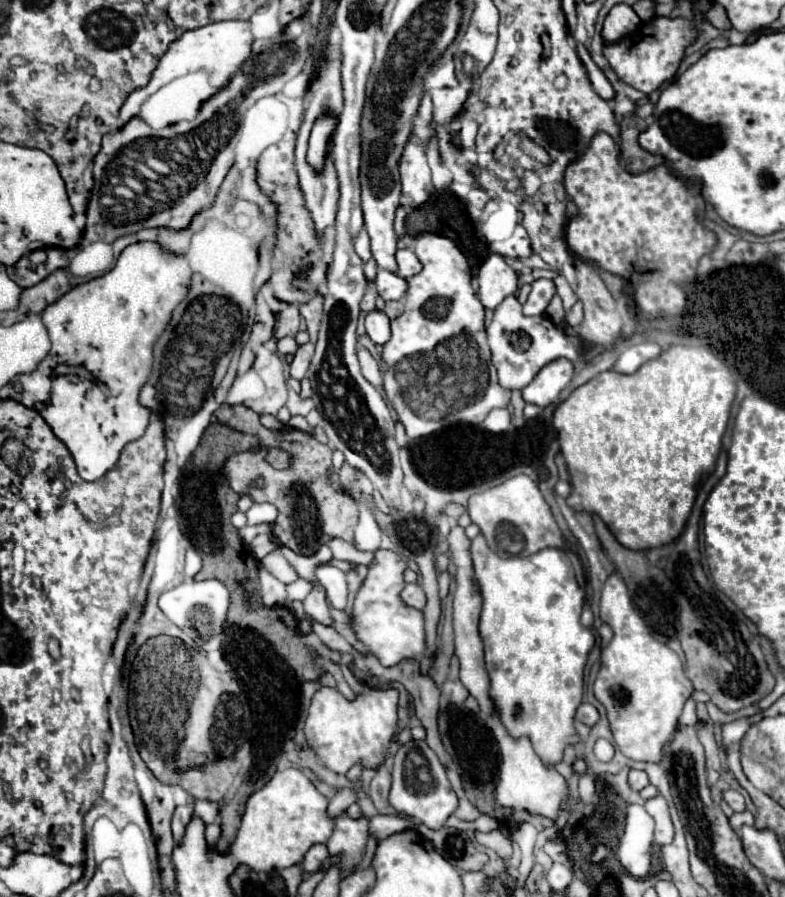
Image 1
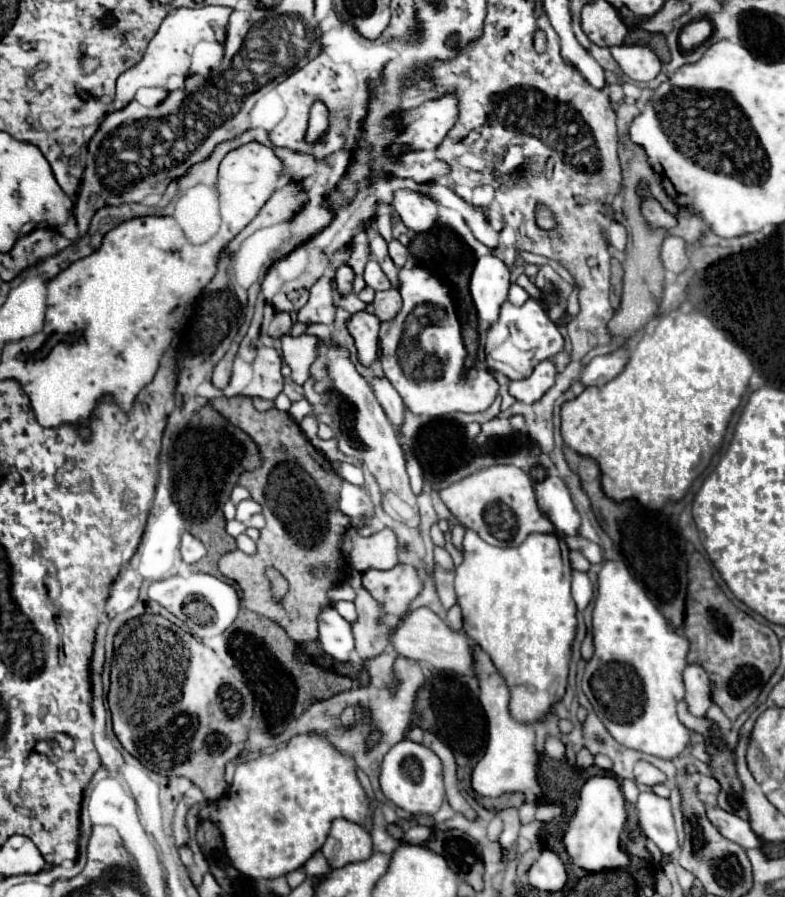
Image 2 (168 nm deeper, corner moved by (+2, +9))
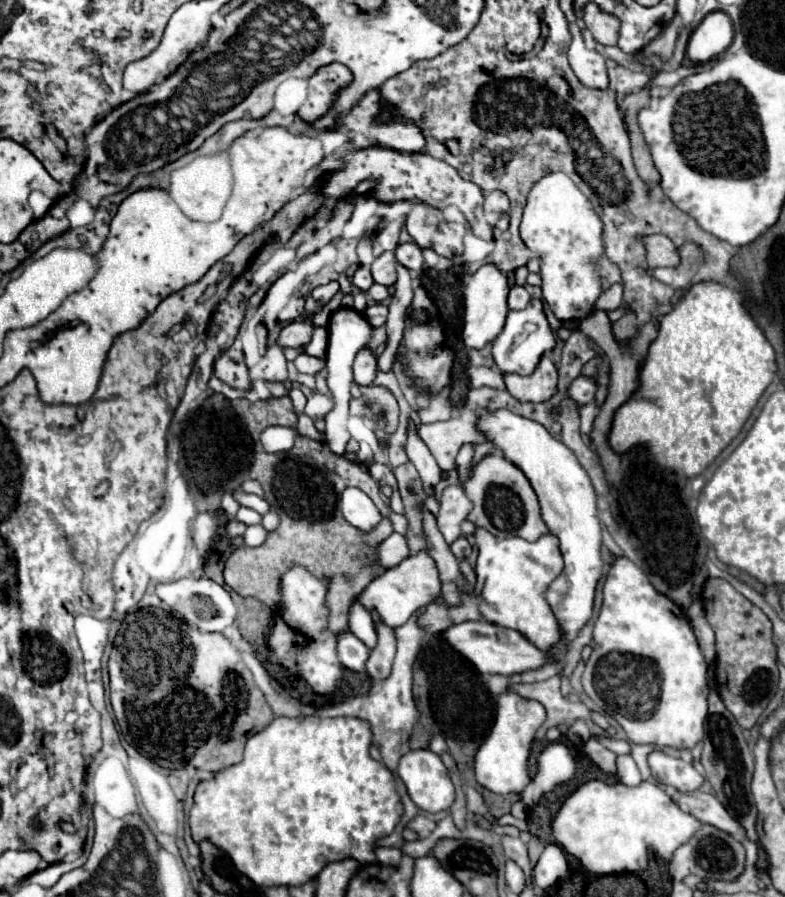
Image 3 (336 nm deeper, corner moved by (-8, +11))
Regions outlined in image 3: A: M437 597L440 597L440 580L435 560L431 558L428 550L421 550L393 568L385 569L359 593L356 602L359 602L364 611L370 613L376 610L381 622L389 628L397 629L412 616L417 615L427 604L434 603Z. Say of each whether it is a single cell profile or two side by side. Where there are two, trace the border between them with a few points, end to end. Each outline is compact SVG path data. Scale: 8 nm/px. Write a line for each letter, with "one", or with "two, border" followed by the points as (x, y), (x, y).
A: one

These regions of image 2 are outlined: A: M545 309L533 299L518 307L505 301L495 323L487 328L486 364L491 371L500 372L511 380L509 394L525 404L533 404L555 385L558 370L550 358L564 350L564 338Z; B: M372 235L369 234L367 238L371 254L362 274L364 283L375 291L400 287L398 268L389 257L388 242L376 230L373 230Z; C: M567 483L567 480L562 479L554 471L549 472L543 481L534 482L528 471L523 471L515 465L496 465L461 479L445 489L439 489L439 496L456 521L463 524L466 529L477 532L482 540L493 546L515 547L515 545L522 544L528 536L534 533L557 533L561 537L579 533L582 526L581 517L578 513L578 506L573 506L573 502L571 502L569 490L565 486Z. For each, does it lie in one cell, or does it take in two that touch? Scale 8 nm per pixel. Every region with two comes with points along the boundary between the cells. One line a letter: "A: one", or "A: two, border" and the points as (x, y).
A: two, border (550, 359), (543, 359), (527, 377), (511, 381)
B: two, border (370, 259), (374, 259), (379, 264), (386, 277), (394, 286)
C: two, border (534, 482), (534, 492), (538, 505), (546, 513), (556, 532)

